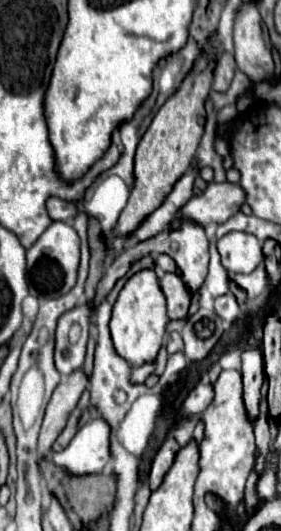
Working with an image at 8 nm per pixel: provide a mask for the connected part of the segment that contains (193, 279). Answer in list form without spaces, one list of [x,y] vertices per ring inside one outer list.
[[[173,219],[173,223],[169,225],[169,229],[167,231],[161,231],[161,235],[155,235],[153,239],[141,241],[141,243],[137,243],[137,247],[125,247],[113,259],[113,263],[107,267],[105,275],[111,275],[111,277],[117,277],[119,279],[119,277],[123,277],[129,271],[131,263],[139,261],[141,257],[151,255],[151,253],[167,253],[167,255],[171,255],[175,259],[175,263],[177,263],[177,267],[181,271],[181,279],[183,279],[185,287],[191,293],[197,293],[201,289],[205,277],[207,277],[207,263],[209,263],[207,247],[209,247],[209,243],[207,243],[207,237],[205,237],[203,227],[199,227],[199,225],[191,223],[191,221],[185,221],[185,219]]]

